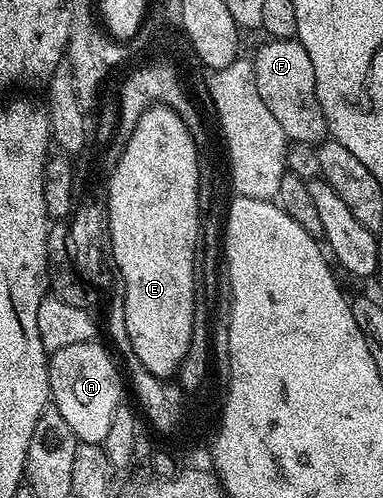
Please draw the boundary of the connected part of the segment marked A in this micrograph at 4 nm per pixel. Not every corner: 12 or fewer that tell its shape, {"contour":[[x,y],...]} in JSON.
{"contour":[[92,339],[47,362],[53,407],[76,442],[102,445],[124,400]]}

